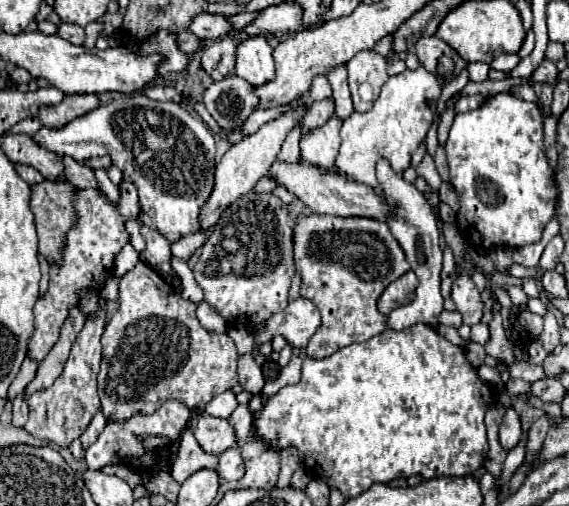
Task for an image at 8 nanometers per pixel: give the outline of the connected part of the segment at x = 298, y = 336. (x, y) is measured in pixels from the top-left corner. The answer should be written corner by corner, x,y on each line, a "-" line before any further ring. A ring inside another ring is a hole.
298,297
290,301
282,313
276,313
270,319
266,319
254,331
254,341
260,345
268,343
276,335
282,335
290,347
304,349
310,337
318,331
318,325
320,325
318,307
310,299

